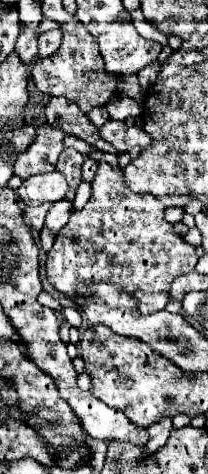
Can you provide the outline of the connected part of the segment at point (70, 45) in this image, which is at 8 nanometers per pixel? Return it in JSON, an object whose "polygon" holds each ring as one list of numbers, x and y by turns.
{"polygon":[[77,18,61,22,59,26,63,32,61,48,45,60,35,60,31,66,31,78,35,86,43,94,65,96,69,100,75,100,83,112,89,112,95,106,105,106,117,94,117,78,115,74,105,72,97,40,93,40,93,36,85,30,83,24,79,24]]}

